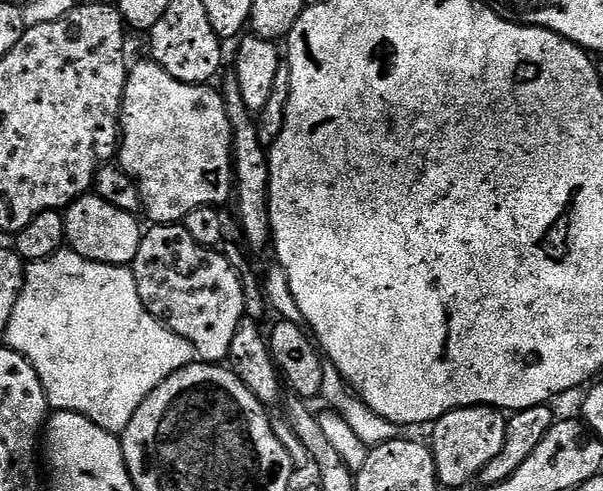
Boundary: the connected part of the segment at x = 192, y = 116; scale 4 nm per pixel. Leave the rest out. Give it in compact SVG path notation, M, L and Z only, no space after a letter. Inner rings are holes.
M145 57L142 63L133 63L129 68L129 80L125 86L125 101L121 106L121 141L119 144L119 165L124 171L137 182L137 188L141 194L141 205L144 214L153 218L154 224L163 223L181 223L195 209L200 207L217 207L221 203L230 202L231 196L235 191L235 172L233 170L233 130L231 129L231 121L227 117L227 109L225 108L225 96L220 90L212 91L214 88L209 85L199 83L184 83L175 77L171 77L171 73L167 73L167 69L163 69L160 65L153 62L152 58Z

